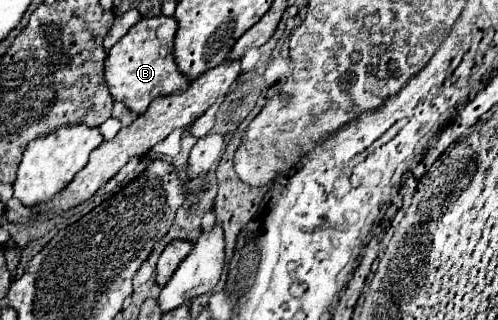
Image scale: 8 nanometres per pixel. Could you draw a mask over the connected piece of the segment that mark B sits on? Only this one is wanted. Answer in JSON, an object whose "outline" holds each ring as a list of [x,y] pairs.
{"outline":[[[169,16],[139,20],[107,54],[105,80],[113,100],[123,102],[131,112],[143,114],[151,100],[167,96],[189,86],[189,78],[179,72],[173,56],[173,40],[177,32],[177,20]]]}

